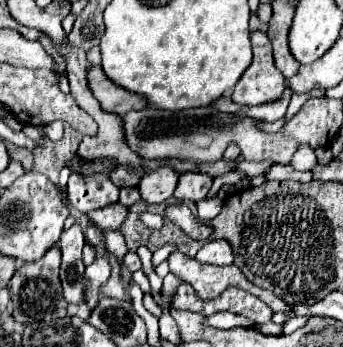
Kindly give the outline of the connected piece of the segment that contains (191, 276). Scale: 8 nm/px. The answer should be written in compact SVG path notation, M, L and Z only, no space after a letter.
M172 252L170 258L168 258L168 264L170 264L170 272L176 274L180 280L192 284L192 288L196 290L196 296L202 298L202 300L214 300L226 288L234 286L234 288L240 288L240 290L246 290L246 292L258 296L270 308L276 308L276 310L290 308L276 294L272 294L268 290L262 290L262 288L254 286L252 282L248 282L246 276L240 272L240 268L236 264L230 264L230 266L200 264L198 260L188 258L182 252Z

